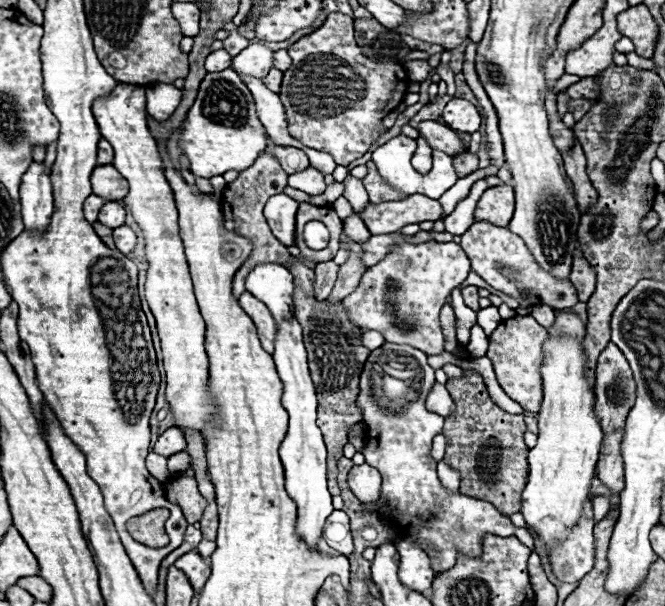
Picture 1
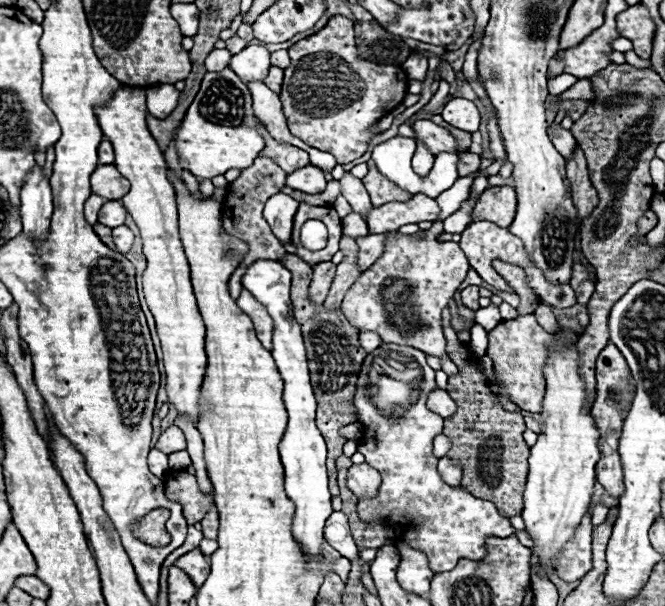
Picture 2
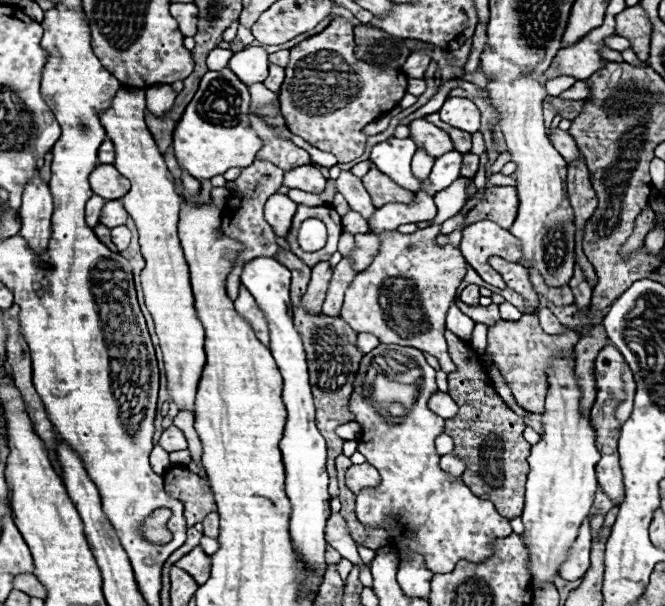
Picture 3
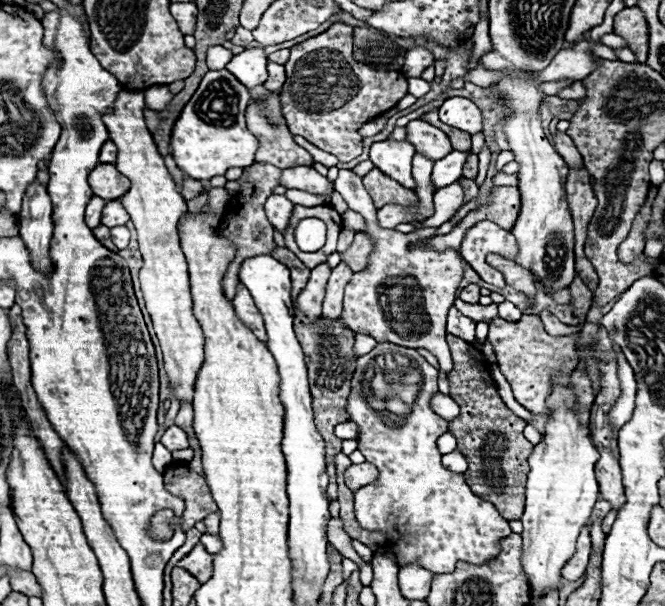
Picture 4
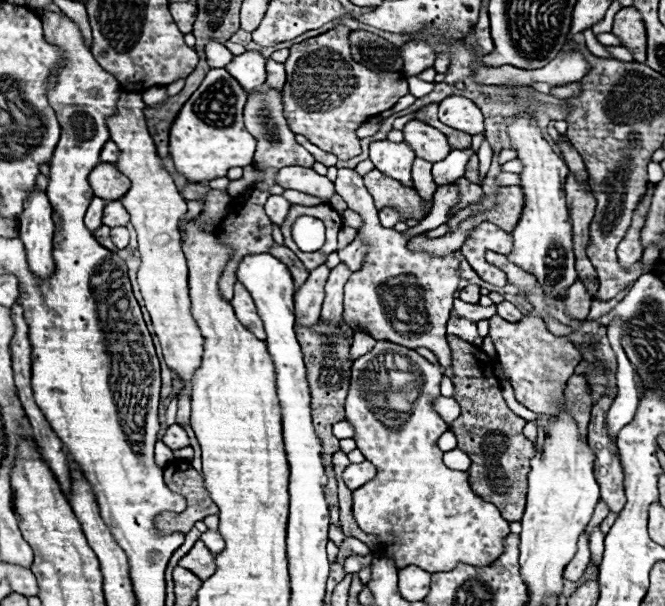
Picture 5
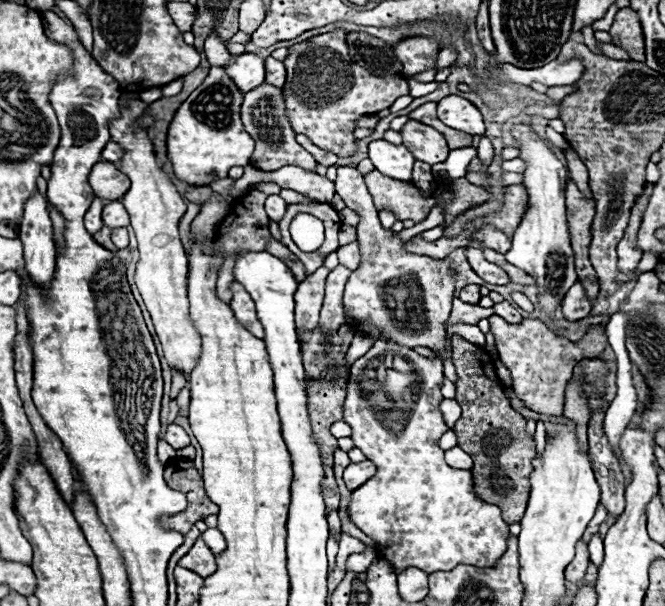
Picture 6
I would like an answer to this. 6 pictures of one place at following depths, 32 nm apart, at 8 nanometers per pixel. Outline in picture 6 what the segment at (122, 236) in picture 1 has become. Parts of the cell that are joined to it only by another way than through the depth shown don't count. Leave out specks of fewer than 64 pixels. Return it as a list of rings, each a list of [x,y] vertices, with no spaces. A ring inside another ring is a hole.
[[[114,228],[112,230],[112,242],[118,250],[126,248],[128,246],[128,230],[126,228]]]

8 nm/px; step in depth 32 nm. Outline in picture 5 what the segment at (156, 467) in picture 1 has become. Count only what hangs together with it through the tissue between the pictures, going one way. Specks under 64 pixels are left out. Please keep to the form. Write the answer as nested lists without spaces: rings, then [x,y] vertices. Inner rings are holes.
[[[162,440],[156,442],[156,462],[158,462],[160,466],[166,466],[166,462],[168,462],[170,458],[174,458],[174,452],[172,452]]]

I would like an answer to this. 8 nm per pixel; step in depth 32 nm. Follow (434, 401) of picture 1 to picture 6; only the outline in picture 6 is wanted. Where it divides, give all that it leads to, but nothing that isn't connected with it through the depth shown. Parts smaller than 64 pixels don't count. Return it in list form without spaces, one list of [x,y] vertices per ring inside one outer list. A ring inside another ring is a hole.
[[[444,398],[444,400],[440,402],[440,410],[442,410],[442,414],[444,414],[444,420],[446,420],[448,428],[452,428],[454,422],[460,418],[460,406],[458,406],[458,402]]]

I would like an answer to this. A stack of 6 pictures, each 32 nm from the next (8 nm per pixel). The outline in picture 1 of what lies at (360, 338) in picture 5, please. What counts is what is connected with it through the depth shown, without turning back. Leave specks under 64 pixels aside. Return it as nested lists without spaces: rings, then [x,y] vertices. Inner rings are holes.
[[[374,330],[364,332],[364,334],[362,334],[362,338],[364,338],[364,346],[366,346],[368,350],[376,350],[376,348],[380,348],[380,346],[384,344],[382,334],[378,334],[378,332],[374,332]]]

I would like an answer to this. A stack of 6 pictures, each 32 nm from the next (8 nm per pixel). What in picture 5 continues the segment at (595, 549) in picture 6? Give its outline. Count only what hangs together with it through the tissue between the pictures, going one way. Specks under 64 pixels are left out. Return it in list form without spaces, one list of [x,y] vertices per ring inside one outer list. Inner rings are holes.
[[[598,528],[590,534],[590,552],[592,552],[592,560],[600,564],[602,552],[604,552],[604,534]]]

